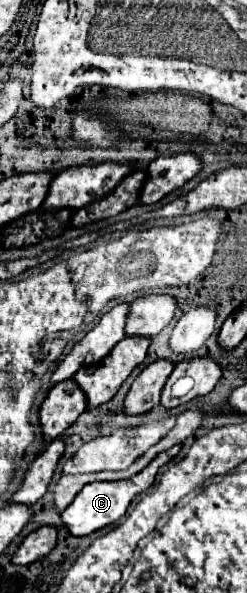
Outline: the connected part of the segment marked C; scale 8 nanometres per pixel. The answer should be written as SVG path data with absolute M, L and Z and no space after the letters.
M181 444L157 454L137 476L129 478L129 480L117 480L117 482L91 482L89 486L83 486L83 490L77 494L77 498L61 512L61 518L63 518L63 524L69 528L69 532L73 536L85 536L85 534L91 534L103 526L109 526L113 522L117 522L125 512L127 512L127 506L131 504L131 500L145 492L153 480L155 480L155 474L161 466L165 466L169 460L173 460L181 450Z

